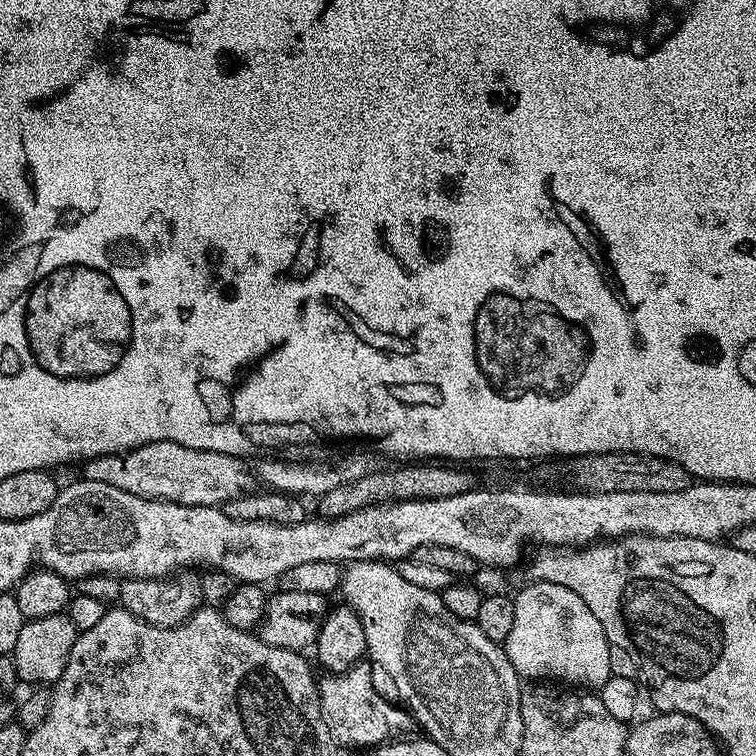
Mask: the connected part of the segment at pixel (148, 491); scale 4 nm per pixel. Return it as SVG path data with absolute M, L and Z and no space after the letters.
M150 442L146 446L138 446L129 452L106 454L93 460L83 461L83 479L94 482L106 482L106 486L114 486L118 490L126 490L126 494L138 494L138 498L147 500L165 500L171 504L182 506L206 506L218 508L239 496L247 496L254 484L254 476L247 468L247 463L234 456L218 454L210 450L194 450L190 446L182 446L178 442Z

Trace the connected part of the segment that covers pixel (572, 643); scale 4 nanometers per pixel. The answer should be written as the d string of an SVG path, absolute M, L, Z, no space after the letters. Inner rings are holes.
M534 580L525 585L520 593L515 593L514 626L510 626L510 638L506 638L502 645L516 673L528 682L563 682L580 690L601 688L613 675L610 670L610 644L590 606L586 606L574 590L566 590L566 586L561 584Z

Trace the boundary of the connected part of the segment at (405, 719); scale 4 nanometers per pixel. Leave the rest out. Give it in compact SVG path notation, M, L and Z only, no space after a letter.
M367 663L354 665L349 672L328 674L319 681L320 710L324 721L337 745L348 748L367 749L369 746L386 744L403 737L410 725L410 713L399 703L391 704L382 693L376 689L372 681L373 669Z

